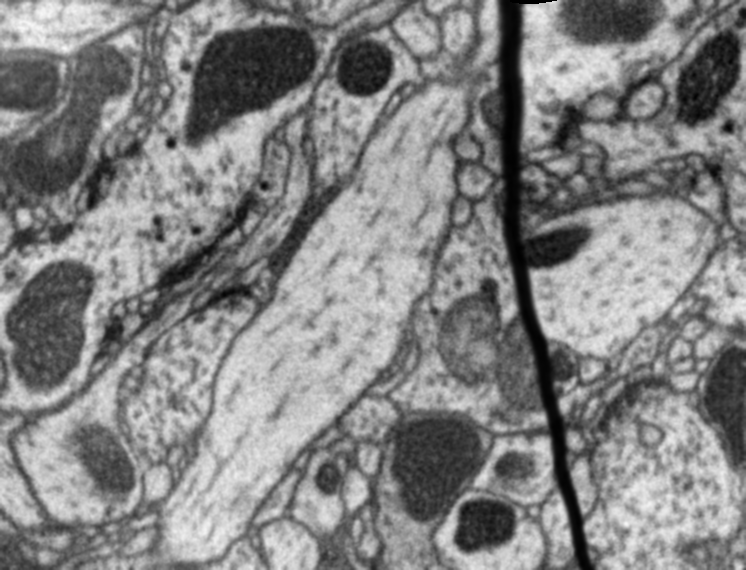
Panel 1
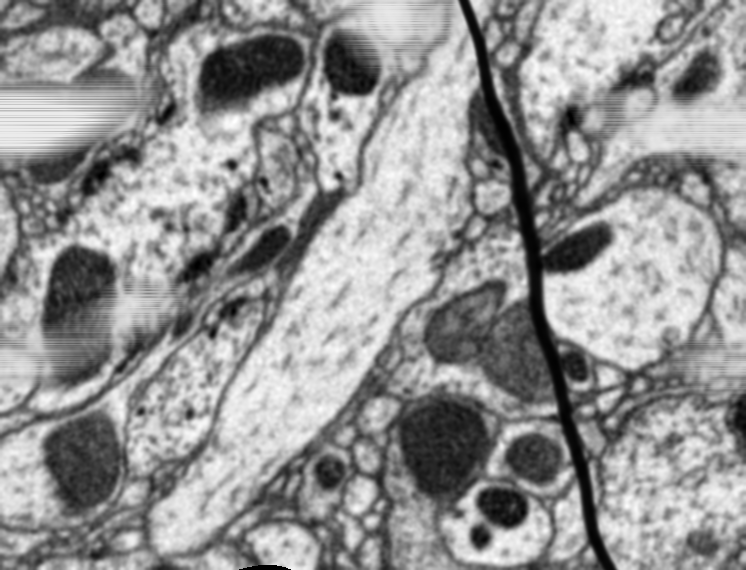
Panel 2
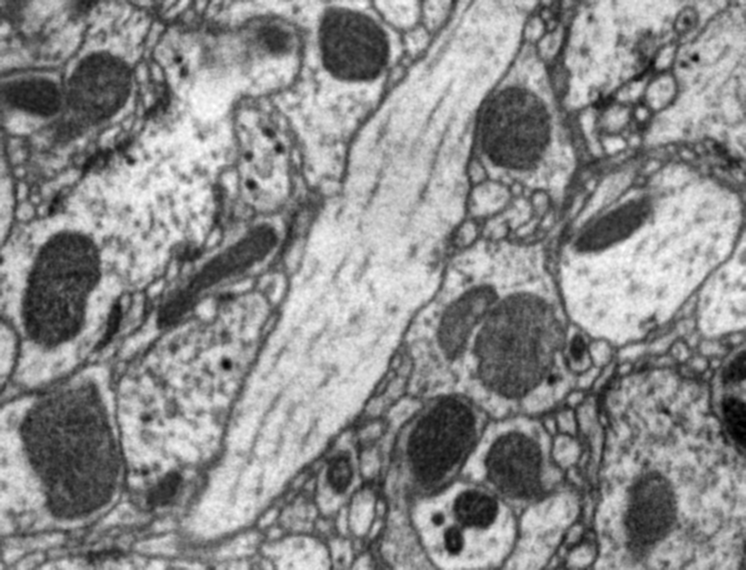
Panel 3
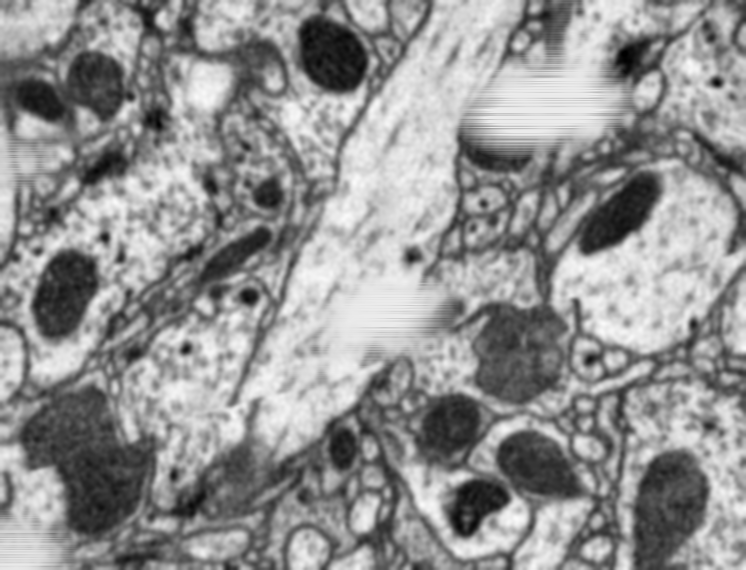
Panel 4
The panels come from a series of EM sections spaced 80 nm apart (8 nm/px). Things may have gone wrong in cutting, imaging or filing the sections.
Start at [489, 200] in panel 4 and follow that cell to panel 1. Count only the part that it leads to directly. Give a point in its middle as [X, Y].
[475, 182]

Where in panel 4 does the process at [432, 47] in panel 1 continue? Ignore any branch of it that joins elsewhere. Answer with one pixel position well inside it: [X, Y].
[367, 4]

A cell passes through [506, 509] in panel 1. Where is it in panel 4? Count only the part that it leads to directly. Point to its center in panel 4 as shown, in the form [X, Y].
[476, 515]

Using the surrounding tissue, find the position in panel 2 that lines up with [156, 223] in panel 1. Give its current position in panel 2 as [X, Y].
[155, 217]

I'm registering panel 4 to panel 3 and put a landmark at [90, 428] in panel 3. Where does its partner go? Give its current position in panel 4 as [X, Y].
[94, 438]

